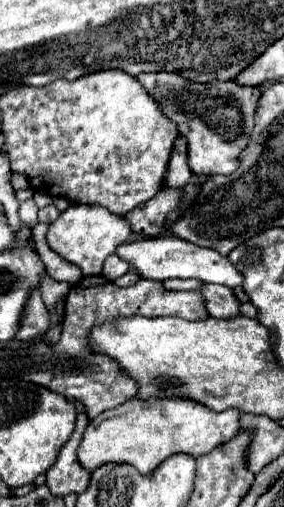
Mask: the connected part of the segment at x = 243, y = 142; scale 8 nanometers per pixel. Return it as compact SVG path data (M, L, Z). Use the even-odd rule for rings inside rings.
M171 72L139 74L137 80L153 96L161 112L177 124L179 134L185 136L189 168L195 174L231 174L233 168L237 168L237 158L241 150L249 144L253 114L261 96L261 90L257 86L239 86L231 80L197 84Z

